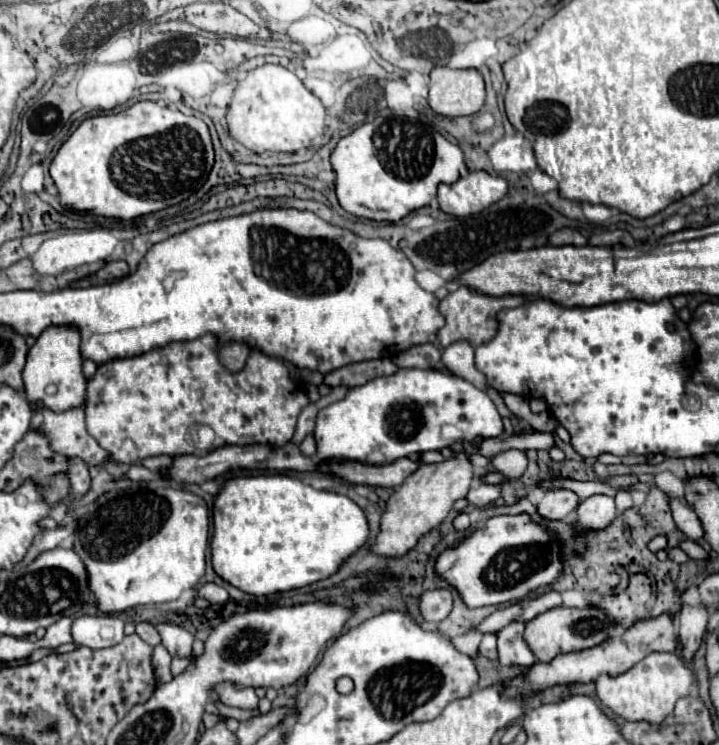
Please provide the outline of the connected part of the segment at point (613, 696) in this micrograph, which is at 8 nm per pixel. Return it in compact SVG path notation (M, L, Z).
M651 653L619 677L601 675L595 681L595 691L599 701L625 721L651 721L651 725L659 725L659 721L665 721L665 717L673 713L677 699L689 695L693 685L695 673L691 667L685 665L685 661L679 655Z

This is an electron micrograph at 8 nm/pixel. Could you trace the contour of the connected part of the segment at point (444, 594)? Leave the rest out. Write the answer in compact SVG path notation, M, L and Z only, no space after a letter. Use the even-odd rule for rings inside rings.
M429 589L421 595L421 615L425 621L439 623L453 609L453 595L449 589Z

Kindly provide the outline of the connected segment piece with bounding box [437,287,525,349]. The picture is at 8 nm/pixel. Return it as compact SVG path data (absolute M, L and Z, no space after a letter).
M459 287L455 293L449 293L441 303L439 303L439 313L443 313L445 317L445 327L439 329L437 339L439 345L445 349L455 341L469 341L471 335L471 347L479 347L483 343L487 343L497 329L497 311L505 309L505 307L517 307L525 301L525 297L517 297L517 295L507 295L507 297L489 297L489 295L479 295L467 287Z

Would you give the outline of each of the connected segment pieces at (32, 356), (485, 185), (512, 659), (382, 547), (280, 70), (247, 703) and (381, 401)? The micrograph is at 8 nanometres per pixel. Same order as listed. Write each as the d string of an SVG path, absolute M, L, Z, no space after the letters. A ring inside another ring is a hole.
M61 325L61 327L49 327L45 329L35 345L29 349L27 355L27 363L23 369L23 383L25 383L25 395L31 401L33 407L47 407L55 413L71 409L71 407L79 407L83 405L85 399L85 375L83 375L83 357L81 357L81 337L79 331L71 325ZM49 383L57 385L57 393L55 395L47 395L45 387Z
M473 171L451 185L439 185L437 199L443 213L467 217L491 207L501 197L505 197L505 193L507 181L503 177L489 175L485 171Z
M517 621L497 633L497 637L499 637L497 647L499 647L501 665L529 667L535 663L535 655L531 653L529 645L523 639L523 629L525 629L525 623Z
M459 453L455 459L447 459L443 463L421 465L389 497L385 511L381 515L381 529L369 553L379 557L393 557L393 559L409 553L423 535L427 535L429 531L441 525L441 521L449 515L453 503L467 495L471 481L473 481L473 467L467 461L465 453Z
M261 65L237 85L227 109L227 127L235 141L255 153L293 153L307 149L315 137L323 135L325 107L293 71L281 65Z
M219 683L215 687L215 691L219 693L219 699L223 705L241 707L241 709L257 709L259 699L251 687L249 689L233 689L231 683Z
M399 369L395 375L377 377L361 387L353 387L345 399L325 407L317 415L315 441L317 441L317 461L359 461L365 465L389 465L391 461L413 457L425 451L441 451L449 443L441 439L439 431L443 425L455 425L463 431L463 439L473 441L477 437L501 437L503 419L497 413L497 407L489 395L469 381L443 375L441 371L431 369Z

